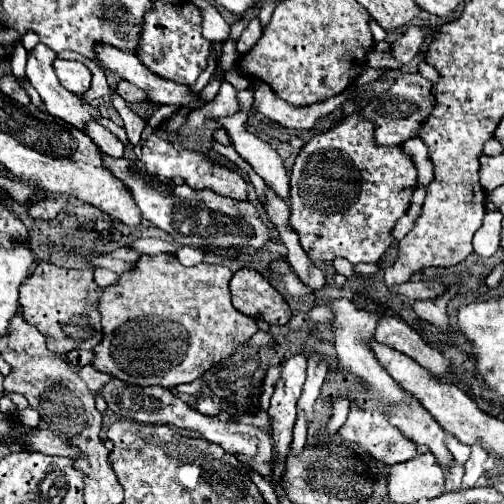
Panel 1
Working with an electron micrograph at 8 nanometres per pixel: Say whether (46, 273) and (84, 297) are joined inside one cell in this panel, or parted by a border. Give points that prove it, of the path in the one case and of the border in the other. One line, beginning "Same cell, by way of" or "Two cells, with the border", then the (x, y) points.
Same cell, by way of (62, 293)

